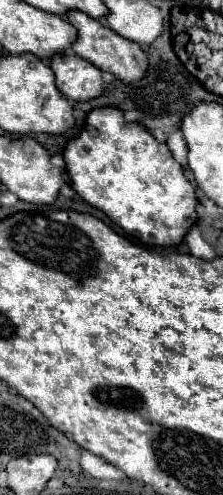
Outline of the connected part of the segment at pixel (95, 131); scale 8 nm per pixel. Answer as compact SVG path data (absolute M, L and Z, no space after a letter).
M102 107L94 109L82 133L68 141L64 149L66 171L70 175L74 191L92 207L104 211L112 223L122 227L128 235L146 245L156 247L174 247L180 245L190 231L190 227L198 221L196 215L196 191L184 177L180 163L172 157L168 145L160 143L150 131L146 131L138 123L126 123L120 109Z

